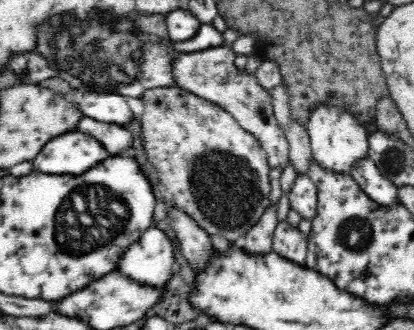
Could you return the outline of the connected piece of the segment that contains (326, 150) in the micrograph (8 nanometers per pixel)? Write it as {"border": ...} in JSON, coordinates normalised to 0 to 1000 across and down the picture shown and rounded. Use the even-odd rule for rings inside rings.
{"border":[[[787,312],[778,324],[763,324],[763,336],[746,348],[742,400],[756,488],[778,506],[780,518],[850,530],[860,491],[889,476],[889,397],[853,345],[829,330],[790,321]]]}

